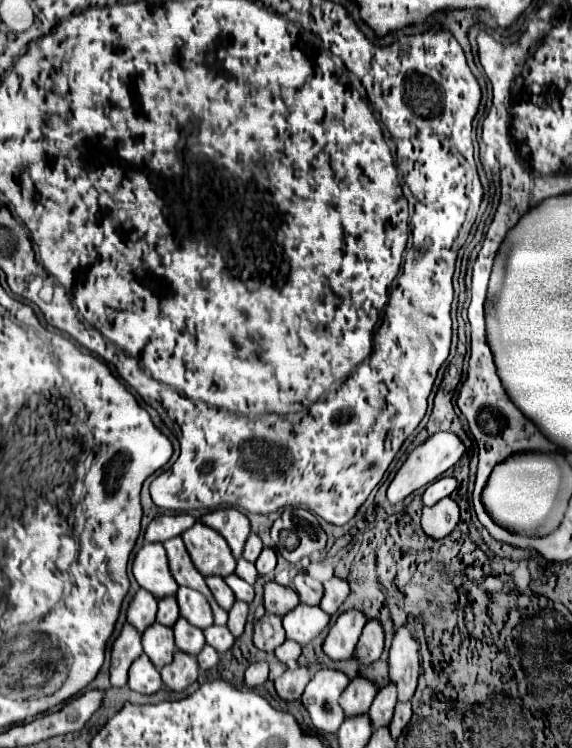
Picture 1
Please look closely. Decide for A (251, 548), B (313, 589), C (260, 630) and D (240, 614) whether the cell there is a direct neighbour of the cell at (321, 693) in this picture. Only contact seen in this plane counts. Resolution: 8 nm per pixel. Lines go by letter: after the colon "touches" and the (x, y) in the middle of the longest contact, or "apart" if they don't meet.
A: apart
B: apart
C: apart
D: apart

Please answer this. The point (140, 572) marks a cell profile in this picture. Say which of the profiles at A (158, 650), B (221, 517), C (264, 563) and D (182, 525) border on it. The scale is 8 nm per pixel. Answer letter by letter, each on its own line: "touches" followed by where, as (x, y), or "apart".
A: apart
B: apart
C: apart
D: touches (154, 542)

